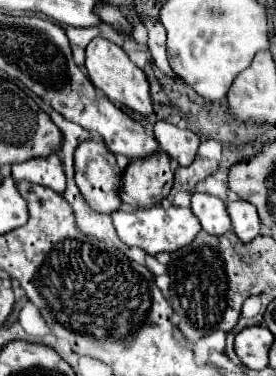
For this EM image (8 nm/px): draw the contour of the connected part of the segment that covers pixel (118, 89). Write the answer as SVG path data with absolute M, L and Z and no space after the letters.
M105 38L91 40L91 44L87 46L85 68L87 68L87 74L93 82L93 86L99 88L111 102L119 102L119 104L131 108L133 112L139 112L141 116L149 116L153 112L153 102L151 102L151 96L149 96L147 76L143 74L143 70L139 70L129 60L129 56L117 44L109 42Z

